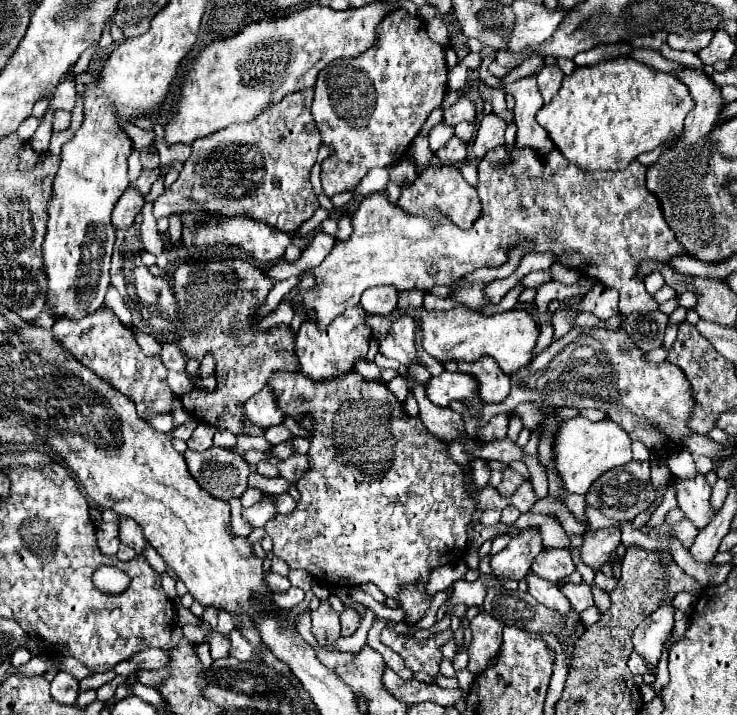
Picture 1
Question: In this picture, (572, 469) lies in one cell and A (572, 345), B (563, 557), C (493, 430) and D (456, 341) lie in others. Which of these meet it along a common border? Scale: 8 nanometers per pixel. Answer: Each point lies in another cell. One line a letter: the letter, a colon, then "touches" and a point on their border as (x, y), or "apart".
A: touches (621, 427)
B: apart
C: apart
D: apart

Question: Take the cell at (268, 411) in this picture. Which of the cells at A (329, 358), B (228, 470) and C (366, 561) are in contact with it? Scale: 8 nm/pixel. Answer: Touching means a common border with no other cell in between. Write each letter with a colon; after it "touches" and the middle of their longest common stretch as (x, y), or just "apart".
A: apart
B: apart
C: touches (274, 400)

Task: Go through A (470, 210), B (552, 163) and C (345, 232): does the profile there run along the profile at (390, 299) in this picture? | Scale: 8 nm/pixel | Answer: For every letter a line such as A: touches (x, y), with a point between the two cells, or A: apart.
A: apart
B: touches (377, 286)
C: apart

